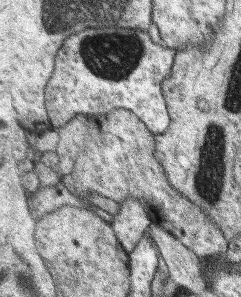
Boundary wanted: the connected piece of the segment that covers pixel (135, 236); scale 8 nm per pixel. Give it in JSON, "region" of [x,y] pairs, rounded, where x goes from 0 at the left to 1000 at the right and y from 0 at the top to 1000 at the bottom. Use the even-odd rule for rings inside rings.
{"region":[[[535,663],[506,690],[502,707],[465,734],[490,801],[531,848],[577,832],[602,785],[643,747],[639,727],[618,721],[568,663]]]}

